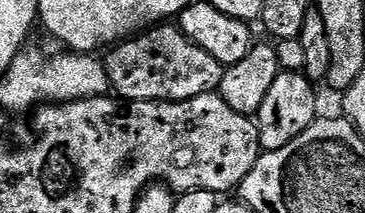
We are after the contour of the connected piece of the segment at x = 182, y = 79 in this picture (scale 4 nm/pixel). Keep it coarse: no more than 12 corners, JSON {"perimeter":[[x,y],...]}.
{"perimeter":[[164,22],[106,53],[124,101],[188,100],[225,66]]}

